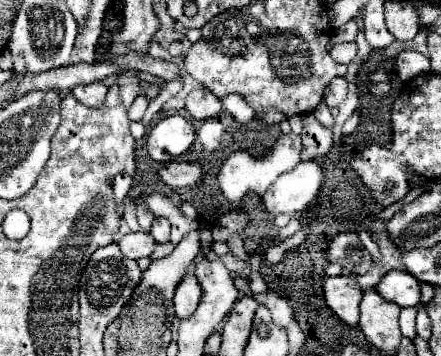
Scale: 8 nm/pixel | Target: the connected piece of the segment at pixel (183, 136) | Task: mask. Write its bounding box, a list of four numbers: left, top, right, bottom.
[147,115,195,163]

